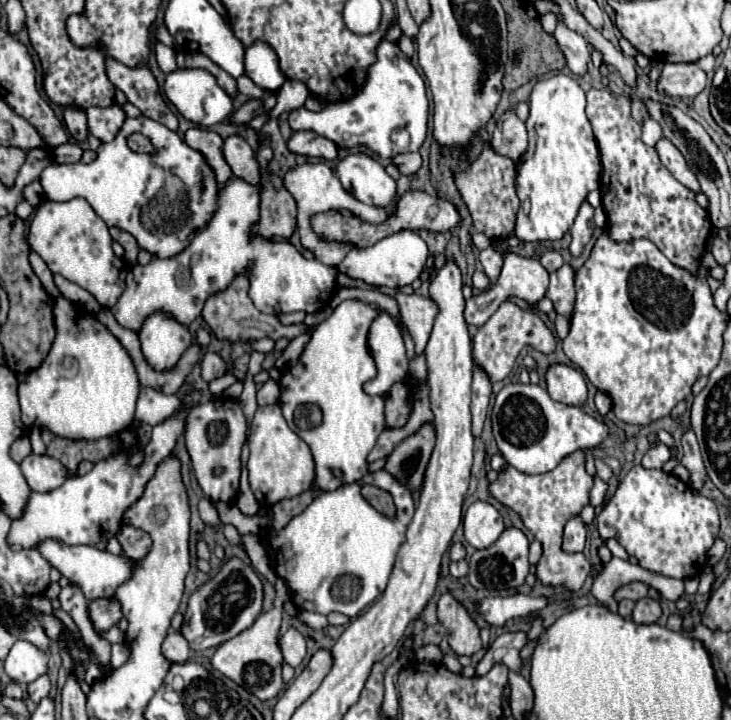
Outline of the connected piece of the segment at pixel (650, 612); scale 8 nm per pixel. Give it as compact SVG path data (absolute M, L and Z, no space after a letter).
M645 597L645 599L639 599L635 609L633 609L633 621L639 623L639 625L651 625L651 623L657 623L657 619L661 617L661 607L657 601Z

